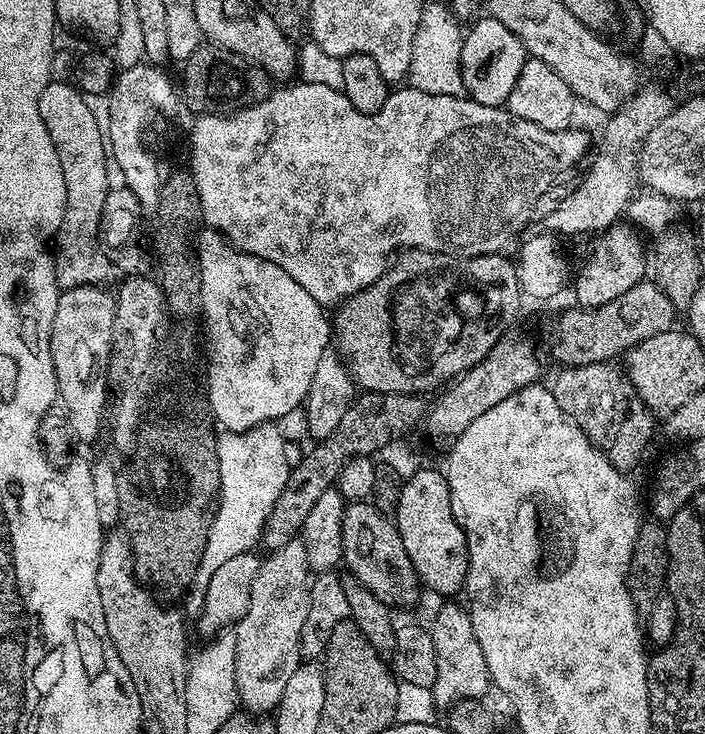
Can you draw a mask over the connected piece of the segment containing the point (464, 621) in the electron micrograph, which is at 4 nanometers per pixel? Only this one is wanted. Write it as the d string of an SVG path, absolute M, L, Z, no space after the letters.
M444 602L444 605L437 610L436 617L433 618L432 624L430 623L434 650L438 658L438 678L434 678L431 690L437 709L440 710L447 710L451 708L452 705L462 702L463 700L479 700L487 697L488 688L490 692L486 658L482 658L482 646L478 646L478 638L474 638L474 626L470 622L468 613L461 605L459 608L456 604L448 603L452 602Z

